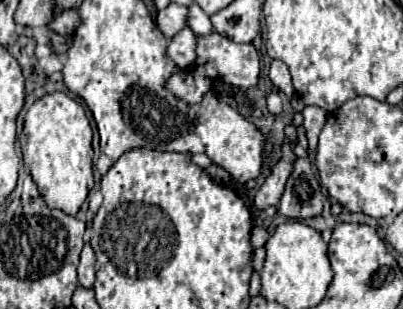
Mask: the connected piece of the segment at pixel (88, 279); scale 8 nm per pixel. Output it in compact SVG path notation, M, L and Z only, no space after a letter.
M85 245L81 251L81 263L79 263L79 285L85 289L93 289L95 283L95 253L91 245Z

